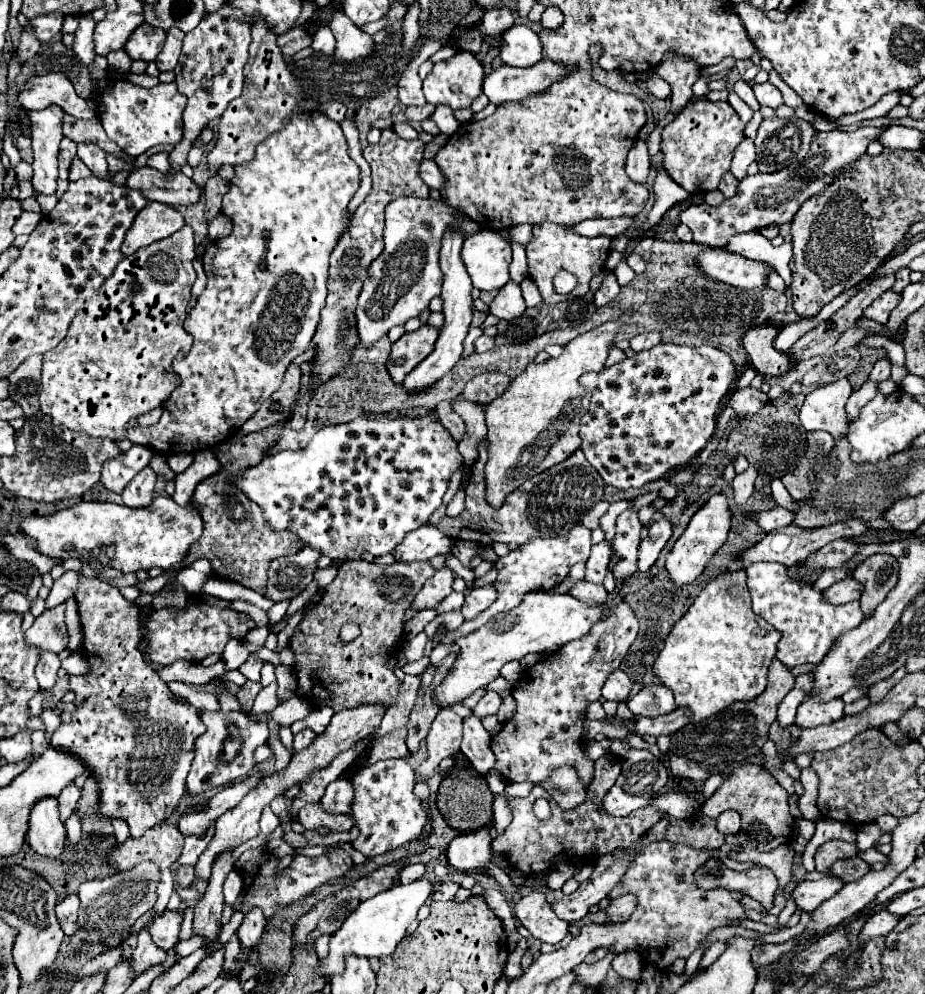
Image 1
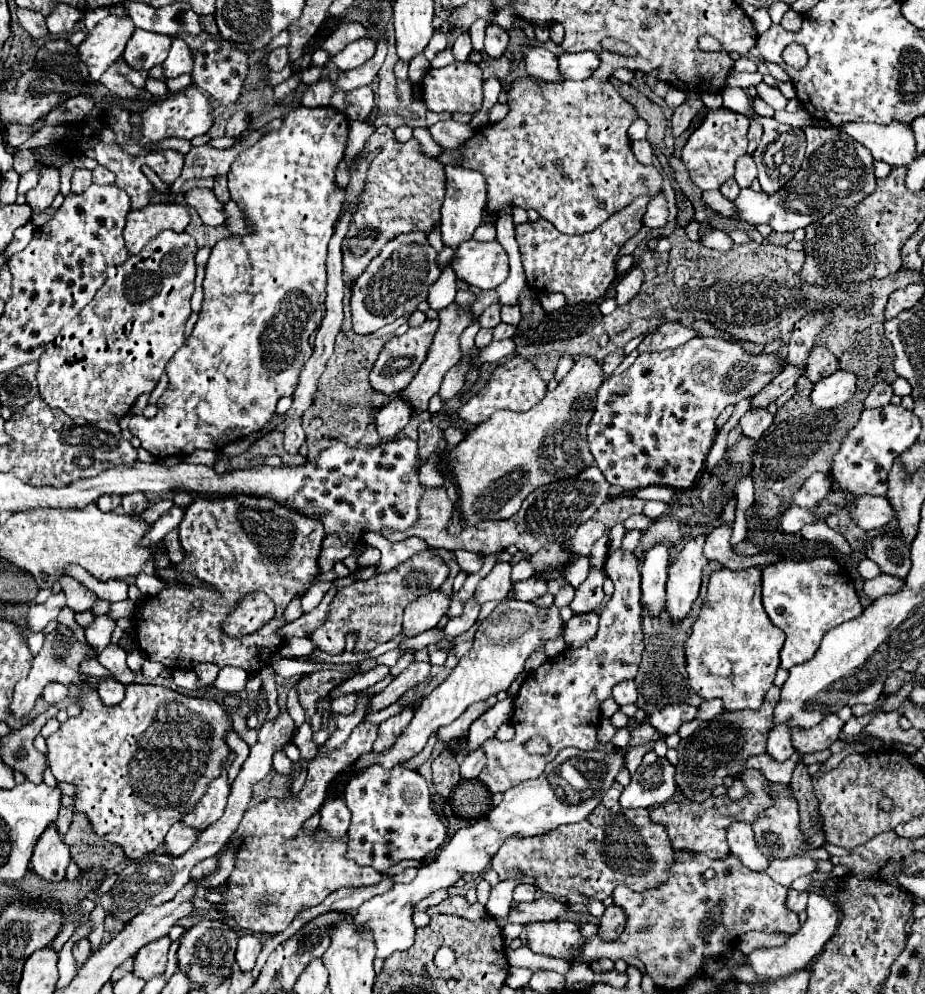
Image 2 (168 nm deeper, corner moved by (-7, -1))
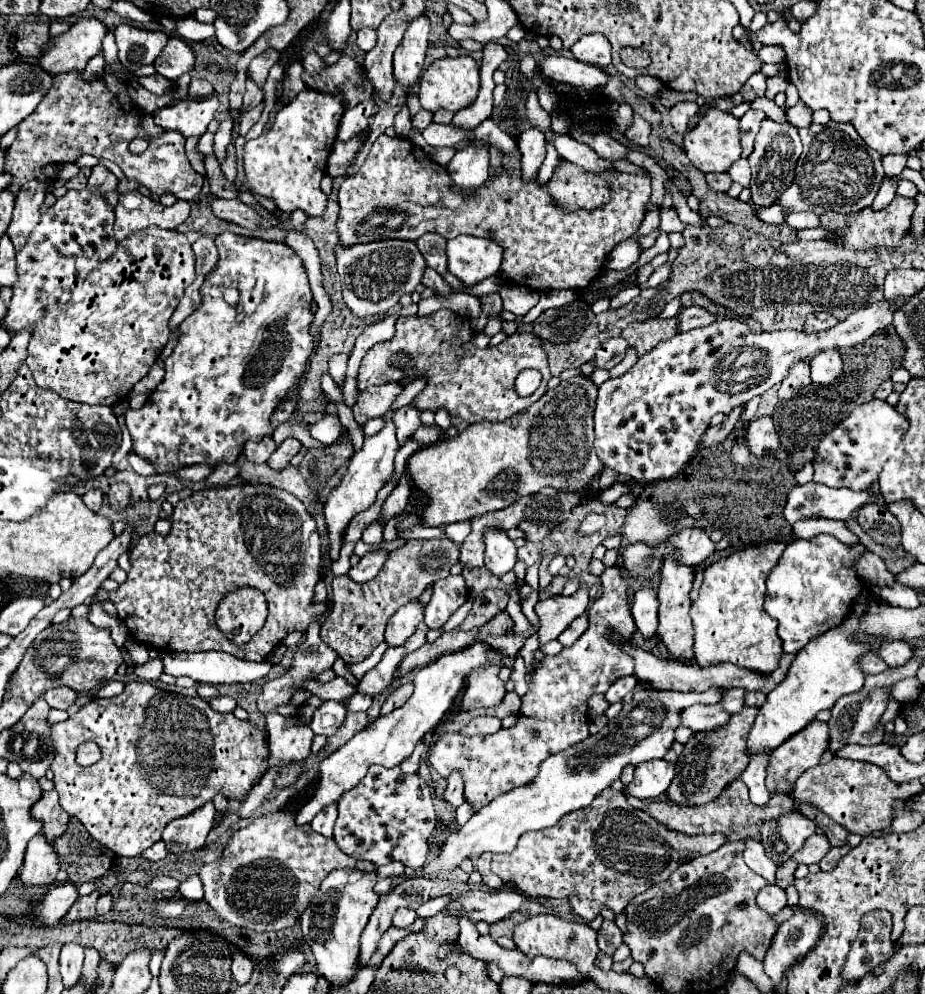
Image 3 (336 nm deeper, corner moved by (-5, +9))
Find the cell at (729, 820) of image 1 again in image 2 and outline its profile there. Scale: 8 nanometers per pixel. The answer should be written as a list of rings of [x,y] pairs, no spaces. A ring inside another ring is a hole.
[[[736,821],[728,827],[728,845],[730,845],[730,851],[752,871],[764,873],[766,867],[770,865],[770,861],[756,847],[754,833],[748,823]]]

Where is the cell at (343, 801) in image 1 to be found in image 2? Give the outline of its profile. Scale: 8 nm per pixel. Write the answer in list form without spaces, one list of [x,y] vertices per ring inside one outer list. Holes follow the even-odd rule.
[[[328,799],[322,809],[320,809],[320,825],[322,831],[326,831],[328,835],[334,835],[336,839],[340,839],[342,835],[346,835],[348,825],[350,825],[350,811],[344,803],[344,799]]]

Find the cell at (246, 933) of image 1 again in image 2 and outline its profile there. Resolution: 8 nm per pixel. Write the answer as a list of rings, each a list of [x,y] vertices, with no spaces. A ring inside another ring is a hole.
[[[244,933],[238,941],[238,949],[236,949],[236,963],[240,967],[240,971],[252,971],[256,957],[262,949],[262,941],[258,939],[258,935],[250,935]]]

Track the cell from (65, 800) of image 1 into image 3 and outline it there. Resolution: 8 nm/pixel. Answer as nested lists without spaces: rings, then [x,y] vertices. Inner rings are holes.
[[[46,791],[44,797],[32,807],[32,815],[44,821],[42,833],[48,837],[48,841],[54,841],[54,837],[64,833],[70,819],[70,815],[60,807],[60,797],[56,791]]]

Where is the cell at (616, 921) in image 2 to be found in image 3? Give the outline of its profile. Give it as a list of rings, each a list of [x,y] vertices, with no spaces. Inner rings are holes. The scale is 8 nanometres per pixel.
[[[604,919],[602,927],[598,931],[598,947],[600,947],[600,951],[612,955],[620,943],[622,943],[622,931],[614,923],[614,919]]]

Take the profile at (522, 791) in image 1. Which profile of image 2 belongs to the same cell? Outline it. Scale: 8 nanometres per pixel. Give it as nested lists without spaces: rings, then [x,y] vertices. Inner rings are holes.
[[[650,721],[640,723],[632,731],[632,739],[626,747],[614,747],[610,755],[606,751],[580,751],[580,749],[562,749],[554,761],[546,765],[546,771],[532,781],[520,783],[518,787],[504,793],[502,803],[496,809],[490,809],[488,815],[458,829],[450,841],[446,841],[438,853],[438,857],[430,865],[422,865],[416,879],[410,883],[398,883],[390,891],[372,897],[362,903],[358,913],[354,915],[354,923],[358,927],[368,925],[374,933],[376,957],[386,959],[394,951],[406,951],[414,943],[414,903],[428,897],[438,889],[450,889],[460,875],[464,873],[482,873],[498,847],[506,841],[506,837],[536,837],[554,831],[566,823],[578,823],[586,819],[600,803],[602,795],[616,781],[616,775],[624,767],[624,759],[630,747],[638,747],[644,743],[656,743],[664,735],[650,725]]]

